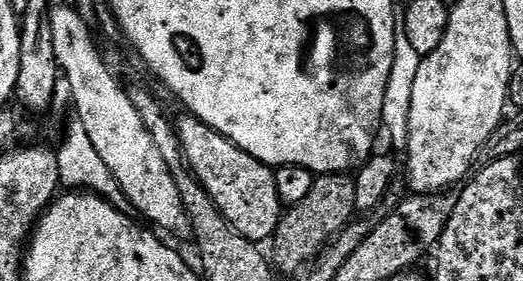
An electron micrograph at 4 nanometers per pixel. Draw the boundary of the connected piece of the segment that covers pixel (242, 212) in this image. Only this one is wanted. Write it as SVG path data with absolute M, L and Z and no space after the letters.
M190 113L178 116L175 128L191 172L201 181L209 197L213 197L217 209L221 209L224 217L252 243L259 245L262 239L270 240L285 211L284 204L279 201L275 171Z

